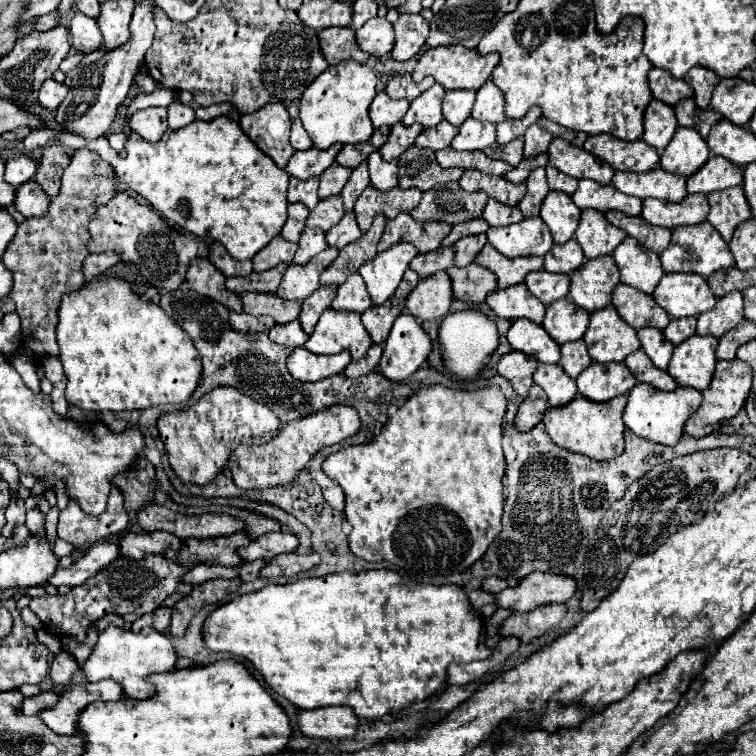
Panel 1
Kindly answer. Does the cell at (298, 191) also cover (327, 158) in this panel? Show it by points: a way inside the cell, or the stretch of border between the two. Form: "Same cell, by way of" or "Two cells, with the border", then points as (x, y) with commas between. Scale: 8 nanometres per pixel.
Two cells, with the border (289, 176), (295, 177), (296, 179), (301, 179), (302, 181), (307, 181), (308, 179), (319, 177)

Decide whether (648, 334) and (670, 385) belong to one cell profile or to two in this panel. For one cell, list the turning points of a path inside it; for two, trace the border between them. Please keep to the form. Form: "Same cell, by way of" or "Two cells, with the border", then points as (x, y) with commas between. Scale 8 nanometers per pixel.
Two cells, with the border (641, 348), (658, 369), (667, 371)

